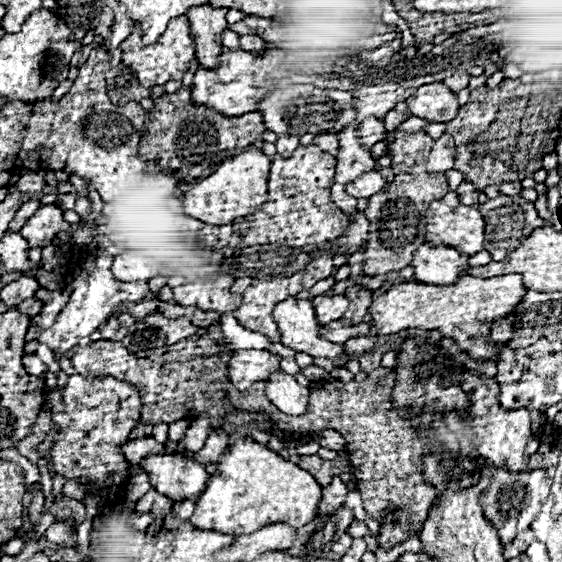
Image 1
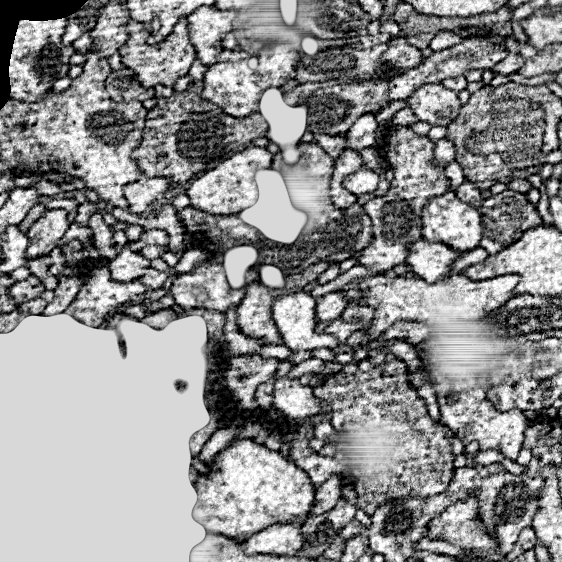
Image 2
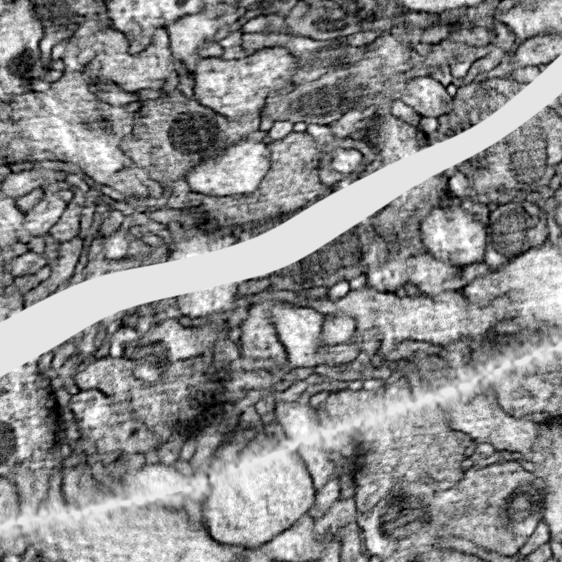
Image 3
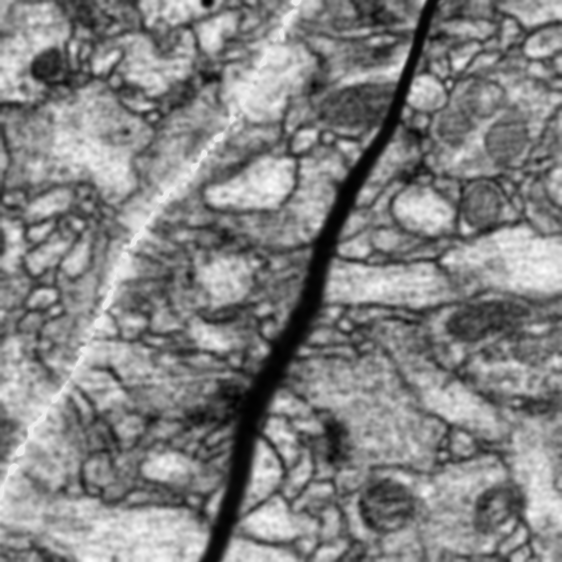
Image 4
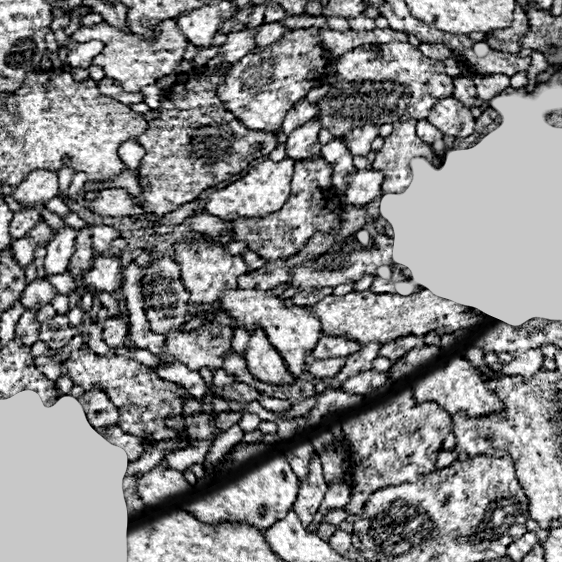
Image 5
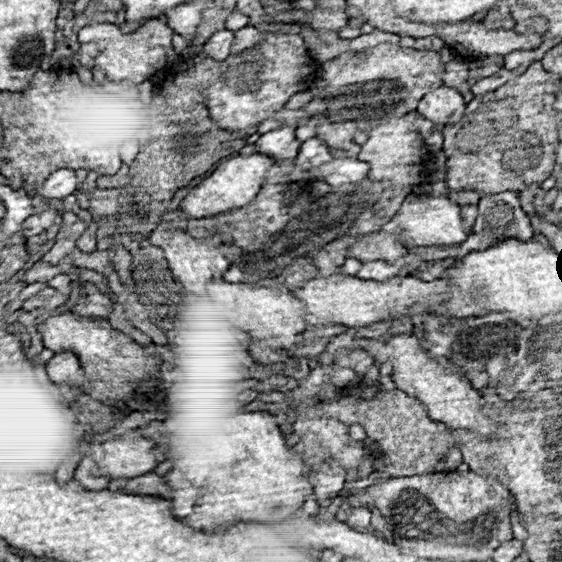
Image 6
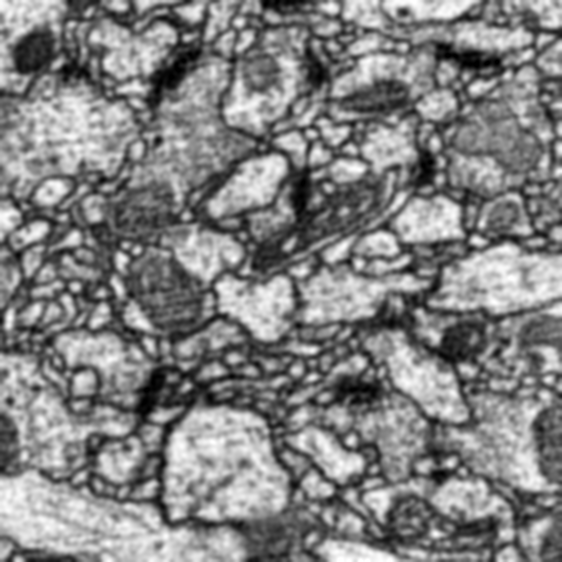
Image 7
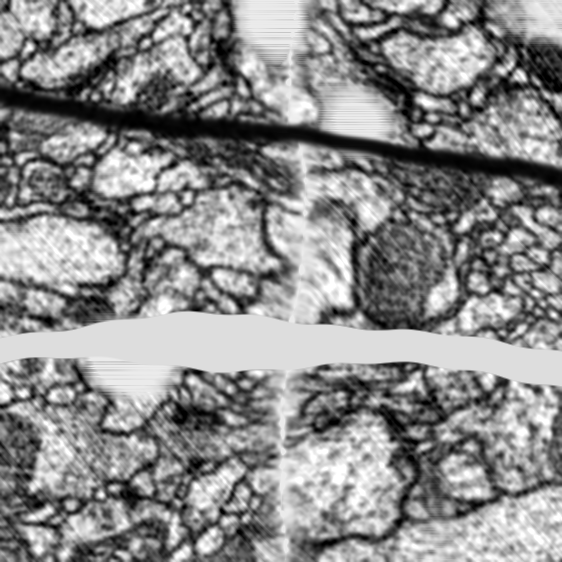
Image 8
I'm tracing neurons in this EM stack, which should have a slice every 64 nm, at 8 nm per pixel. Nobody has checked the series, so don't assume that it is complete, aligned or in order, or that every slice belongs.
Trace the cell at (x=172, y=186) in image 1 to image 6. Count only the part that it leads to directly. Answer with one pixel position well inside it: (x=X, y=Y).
(x=101, y=201)

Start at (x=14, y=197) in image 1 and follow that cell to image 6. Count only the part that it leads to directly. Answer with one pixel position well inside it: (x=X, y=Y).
(x=64, y=182)

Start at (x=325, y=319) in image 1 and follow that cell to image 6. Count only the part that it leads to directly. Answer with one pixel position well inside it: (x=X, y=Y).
(x=314, y=333)

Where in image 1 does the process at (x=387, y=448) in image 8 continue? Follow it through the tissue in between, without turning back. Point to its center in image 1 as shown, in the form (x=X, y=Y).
(x=256, y=486)

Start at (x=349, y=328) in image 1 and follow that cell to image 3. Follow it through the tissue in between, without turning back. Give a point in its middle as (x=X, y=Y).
(x=344, y=354)

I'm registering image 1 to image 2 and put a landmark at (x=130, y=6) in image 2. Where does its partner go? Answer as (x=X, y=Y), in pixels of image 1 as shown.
(x=127, y=5)

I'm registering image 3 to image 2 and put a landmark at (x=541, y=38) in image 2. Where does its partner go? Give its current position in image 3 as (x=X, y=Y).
(x=521, y=33)

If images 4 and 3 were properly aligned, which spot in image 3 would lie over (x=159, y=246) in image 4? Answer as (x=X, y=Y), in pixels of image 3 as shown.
(x=144, y=226)

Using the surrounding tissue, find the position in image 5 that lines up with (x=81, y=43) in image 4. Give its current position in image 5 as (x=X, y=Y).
(x=59, y=33)

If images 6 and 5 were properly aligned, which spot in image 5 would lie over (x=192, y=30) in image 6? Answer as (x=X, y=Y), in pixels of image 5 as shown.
(x=203, y=35)

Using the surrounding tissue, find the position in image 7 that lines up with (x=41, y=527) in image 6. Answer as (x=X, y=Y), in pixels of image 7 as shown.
(x=54, y=532)

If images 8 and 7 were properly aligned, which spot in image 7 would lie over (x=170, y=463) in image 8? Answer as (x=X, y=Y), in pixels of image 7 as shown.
(x=388, y=444)

